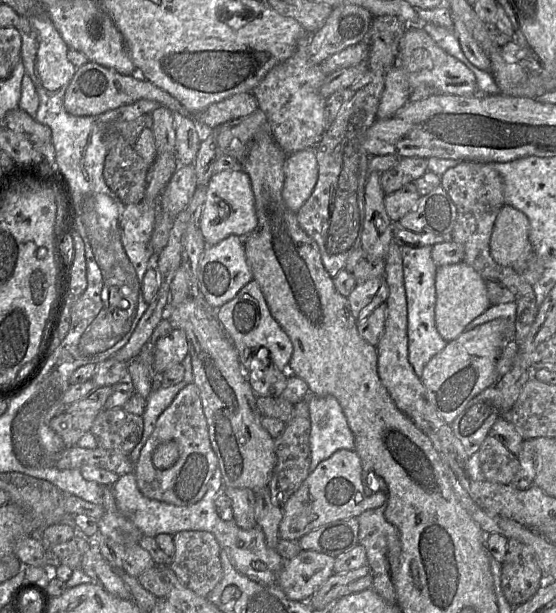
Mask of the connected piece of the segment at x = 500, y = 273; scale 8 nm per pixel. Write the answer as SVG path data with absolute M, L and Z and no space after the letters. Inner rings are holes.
M461 161L441 176L441 186L457 208L457 220L448 239L463 245L465 250L463 262L481 275L492 304L511 301L517 303L515 341L520 344L535 321L539 306L532 286L514 269L498 264L491 255L490 240L493 228L505 205L503 180L489 163Z

